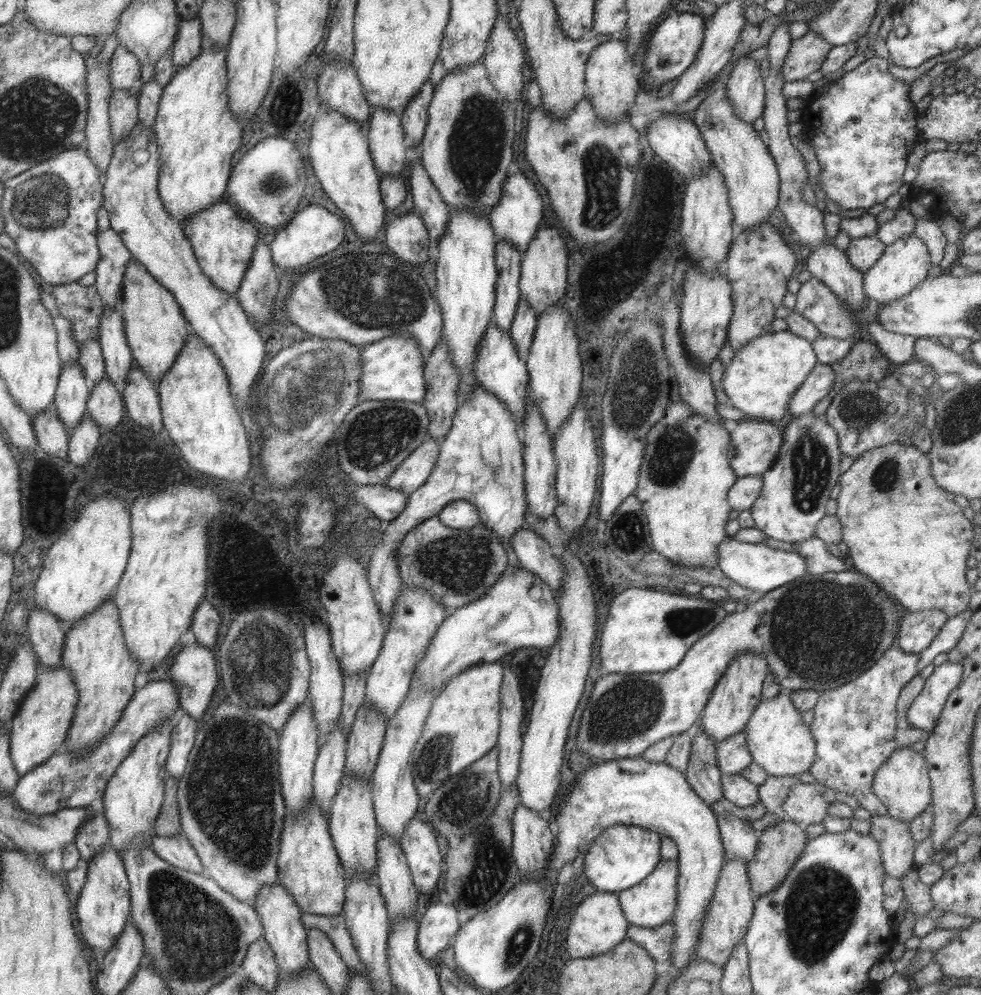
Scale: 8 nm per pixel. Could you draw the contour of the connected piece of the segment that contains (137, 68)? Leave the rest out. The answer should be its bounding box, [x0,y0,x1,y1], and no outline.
[110,44,144,98]

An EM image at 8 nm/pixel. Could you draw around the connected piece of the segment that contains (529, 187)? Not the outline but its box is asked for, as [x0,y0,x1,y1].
[488,171,544,253]

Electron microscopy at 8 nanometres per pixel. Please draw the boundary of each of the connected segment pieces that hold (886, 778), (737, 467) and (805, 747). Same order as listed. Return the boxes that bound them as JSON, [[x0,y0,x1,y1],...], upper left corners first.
[[873,745,933,822],[728,418,783,476],[743,694,816,777]]

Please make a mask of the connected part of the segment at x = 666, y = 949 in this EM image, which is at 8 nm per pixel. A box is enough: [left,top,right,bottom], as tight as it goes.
[627,921,675,962]

